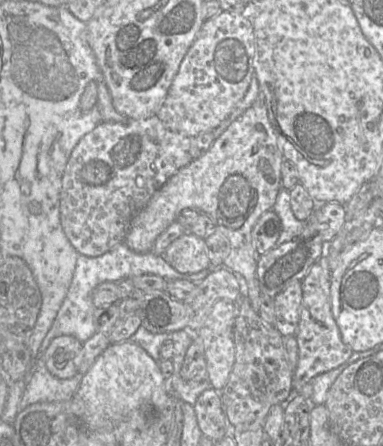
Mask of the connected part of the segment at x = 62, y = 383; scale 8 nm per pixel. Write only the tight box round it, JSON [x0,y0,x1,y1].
[18,354,84,412]

